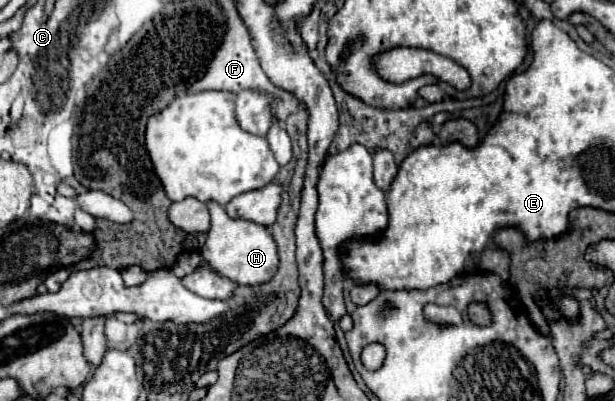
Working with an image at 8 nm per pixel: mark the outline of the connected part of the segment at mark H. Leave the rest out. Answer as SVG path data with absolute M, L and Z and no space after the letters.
M210 200L206 202L206 206L212 216L212 226L208 230L208 238L202 248L204 262L218 274L238 282L240 286L258 286L268 282L278 270L278 248L270 230L250 220L230 218L226 214L226 208L220 206L218 202Z

